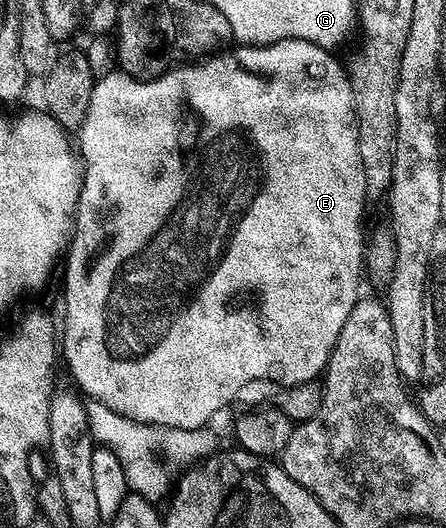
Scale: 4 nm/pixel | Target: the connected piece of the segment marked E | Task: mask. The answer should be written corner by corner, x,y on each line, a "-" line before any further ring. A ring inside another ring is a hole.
286,39
268,46
236,45
234,47
233,51
221,50
211,57
204,57
199,61
189,62
187,65
177,65
154,79
134,79
131,75
123,73
113,73
104,79
97,79
94,89
90,93
90,109
86,113
86,121
80,126
78,132
78,138
80,138
78,155
82,160
84,186
80,189
80,200
76,206
74,234
71,236
70,246
66,251
68,264
64,267
62,359
63,362
64,359
68,362
68,371
72,374
73,381
77,383
75,386
89,400
95,401
107,409
112,409
114,413
121,414
122,417
132,418
136,423
198,430
202,426
211,424
213,422
211,419
247,383
252,383
255,379
272,378
276,383
284,383
280,385
285,388
297,387
299,383
313,382
328,366
328,358
338,341
338,333
342,333
342,325
346,325
346,317
350,317
350,309
354,309
357,298
361,294
360,267
362,271
366,263
366,231
363,231
360,226
364,223
364,203
367,204
370,198
367,195
367,170
362,165
362,153
360,152
360,124
356,117
356,92
349,72
348,75
344,72
343,65
332,57
334,55
329,50
316,47
306,40

